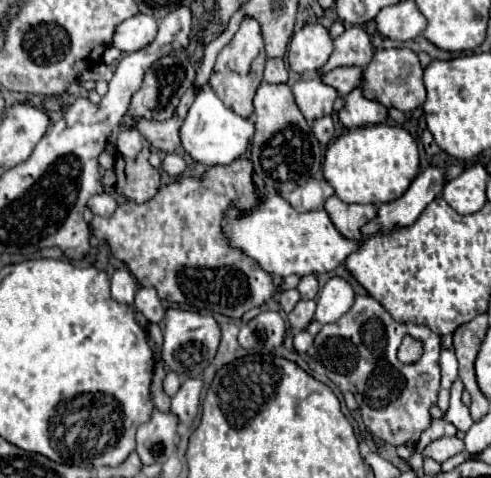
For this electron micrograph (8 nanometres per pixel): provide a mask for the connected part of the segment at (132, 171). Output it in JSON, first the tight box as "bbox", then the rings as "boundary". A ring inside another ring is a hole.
{"bbox":[115,148,161,204],"boundary":[[[143,148],[135,160],[125,160],[119,156],[115,162],[115,172],[115,192],[137,204],[151,200],[159,190],[161,178],[159,170],[149,164],[149,148]]]}

